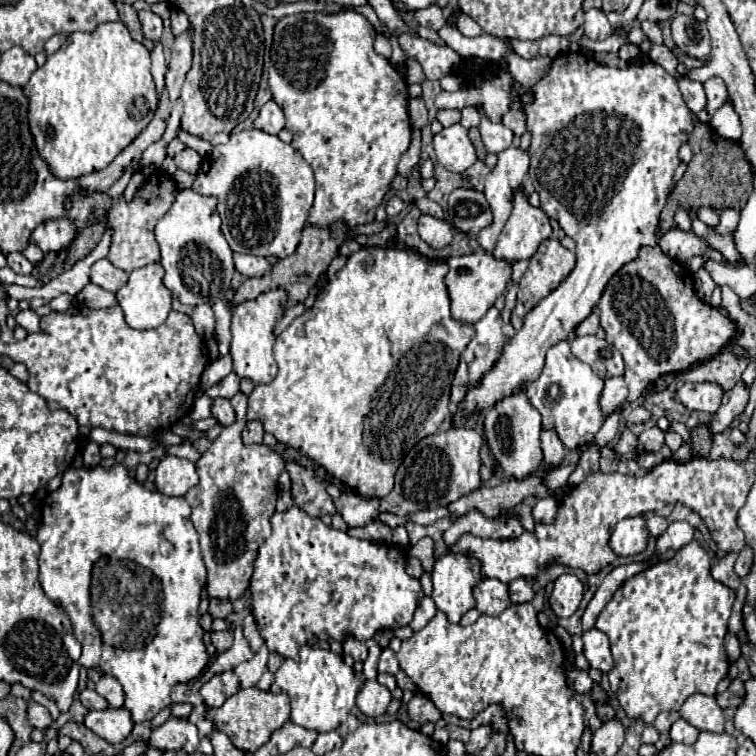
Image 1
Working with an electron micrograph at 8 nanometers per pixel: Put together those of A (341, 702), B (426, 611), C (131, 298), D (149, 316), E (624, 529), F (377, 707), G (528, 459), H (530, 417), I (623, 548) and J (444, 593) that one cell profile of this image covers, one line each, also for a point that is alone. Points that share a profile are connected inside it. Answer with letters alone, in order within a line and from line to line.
A
B
C D
E I
F
G H
J

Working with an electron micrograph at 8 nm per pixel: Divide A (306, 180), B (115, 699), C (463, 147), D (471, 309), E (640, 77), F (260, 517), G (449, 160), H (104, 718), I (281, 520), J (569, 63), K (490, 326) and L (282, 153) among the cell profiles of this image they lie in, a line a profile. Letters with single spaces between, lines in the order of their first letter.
A L
B
C G
D
E J
F
H
I
K

